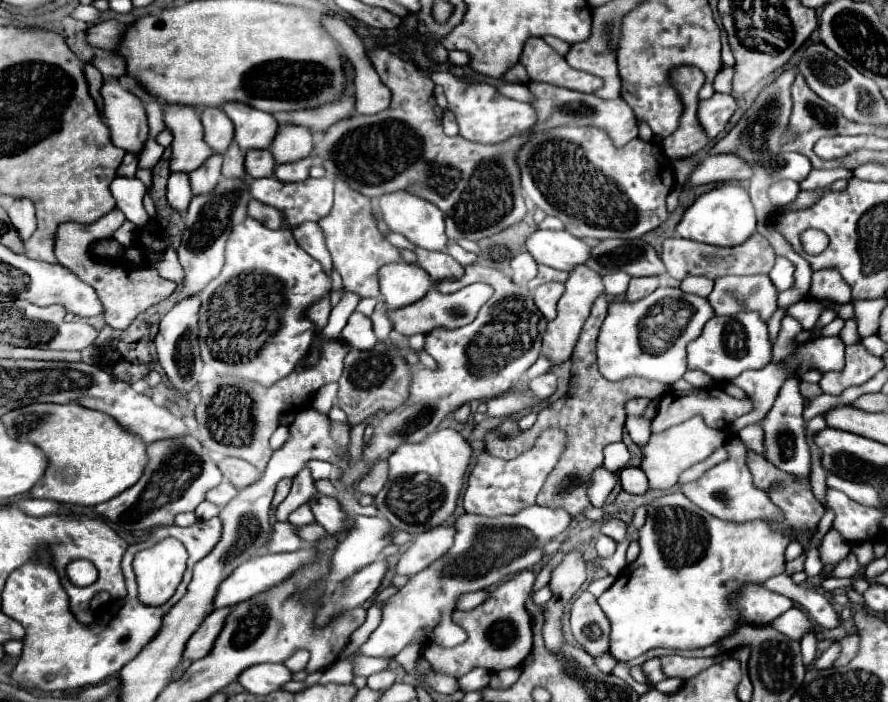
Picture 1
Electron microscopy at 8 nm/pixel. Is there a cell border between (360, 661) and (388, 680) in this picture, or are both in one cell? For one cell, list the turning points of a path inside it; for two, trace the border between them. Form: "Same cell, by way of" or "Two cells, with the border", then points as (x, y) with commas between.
Two cells, with the border (366, 678), (368, 678), (368, 676), (372, 676), (372, 674), (375, 674), (376, 672), (381, 672), (382, 670), (389, 669), (391, 667)

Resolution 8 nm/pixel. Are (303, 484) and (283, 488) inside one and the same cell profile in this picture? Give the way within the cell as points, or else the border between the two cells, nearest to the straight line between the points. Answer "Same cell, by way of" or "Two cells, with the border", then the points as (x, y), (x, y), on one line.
Two cells, with the border (272, 510), (275, 510), (284, 501), (284, 498), (288, 496), (291, 490), (293, 479)

